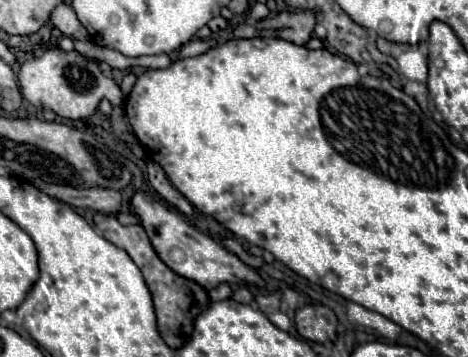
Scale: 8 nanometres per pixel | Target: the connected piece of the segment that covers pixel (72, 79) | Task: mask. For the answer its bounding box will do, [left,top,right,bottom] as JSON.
[17,49,123,119]

